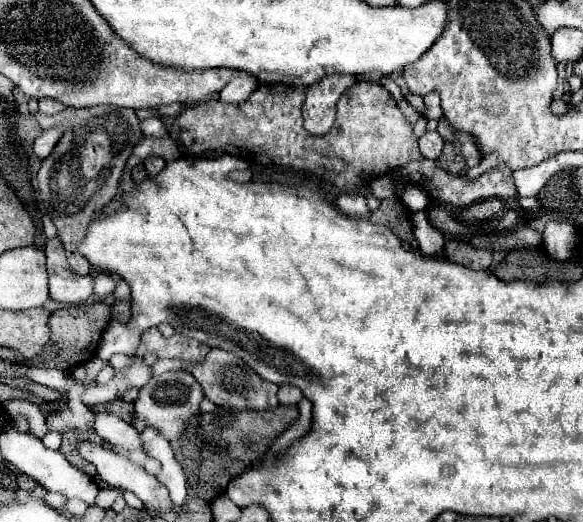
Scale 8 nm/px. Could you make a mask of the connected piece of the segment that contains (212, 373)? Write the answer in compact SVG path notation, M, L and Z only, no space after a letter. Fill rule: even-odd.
M211 348L211 352L207 354L207 358L199 364L181 364L183 370L191 372L195 376L195 380L203 386L205 396L215 402L217 406L223 408L237 408L237 410L267 410L267 408L275 408L277 402L277 384L271 384L263 378L259 378L239 356L235 356L233 352L221 350L221 348Z

